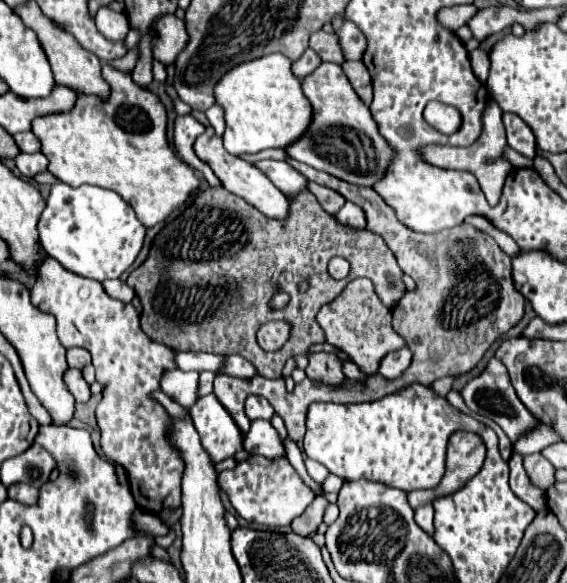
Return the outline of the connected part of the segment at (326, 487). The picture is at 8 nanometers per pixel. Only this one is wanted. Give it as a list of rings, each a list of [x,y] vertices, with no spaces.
[[[330,473],[328,474],[328,478],[322,482],[322,492],[324,492],[324,494],[328,494],[330,492],[339,492],[343,484],[344,480]]]

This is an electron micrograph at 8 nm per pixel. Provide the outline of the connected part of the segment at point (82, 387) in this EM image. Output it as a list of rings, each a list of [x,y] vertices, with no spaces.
[[[70,368],[64,374],[64,382],[68,386],[68,390],[72,392],[72,396],[76,398],[76,402],[88,402],[90,400],[90,386],[86,384],[86,380],[82,378],[82,372],[76,368]]]

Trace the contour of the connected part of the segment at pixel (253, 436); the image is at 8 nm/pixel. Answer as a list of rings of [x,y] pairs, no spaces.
[[[254,420],[250,432],[244,436],[244,450],[252,454],[260,454],[266,458],[284,456],[284,446],[278,438],[278,432],[266,420]]]

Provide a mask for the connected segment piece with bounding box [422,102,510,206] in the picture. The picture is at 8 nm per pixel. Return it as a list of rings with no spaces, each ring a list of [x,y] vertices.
[[[496,102],[488,104],[484,116],[484,130],[480,134],[480,138],[468,146],[468,148],[452,148],[452,146],[426,146],[422,148],[422,160],[436,166],[436,168],[446,168],[446,170],[466,170],[476,174],[480,188],[484,192],[486,200],[490,206],[498,204],[500,192],[502,192],[505,180],[510,174],[508,172],[508,161],[503,159],[502,150],[506,146],[506,132],[502,121],[502,111]]]

